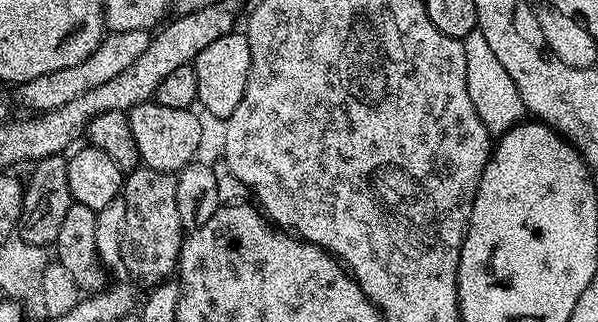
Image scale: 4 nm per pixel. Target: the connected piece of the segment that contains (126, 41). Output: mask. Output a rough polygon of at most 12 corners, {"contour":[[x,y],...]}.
{"contour":[[144,29],[107,32],[84,63],[17,86],[46,113],[101,87],[145,51]]}

